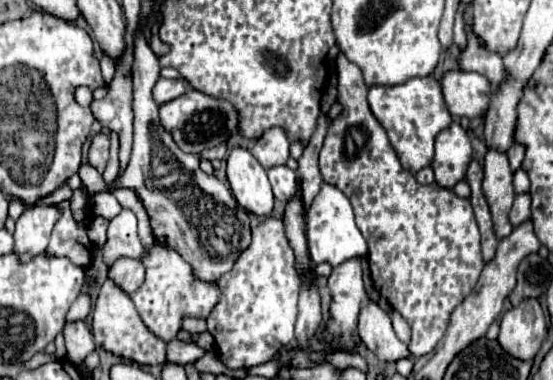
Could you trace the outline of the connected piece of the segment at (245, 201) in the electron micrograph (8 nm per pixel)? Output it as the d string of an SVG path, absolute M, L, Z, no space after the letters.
M236 147L230 151L226 163L228 183L238 205L254 215L268 215L274 205L274 195L266 169L258 159L248 149Z

